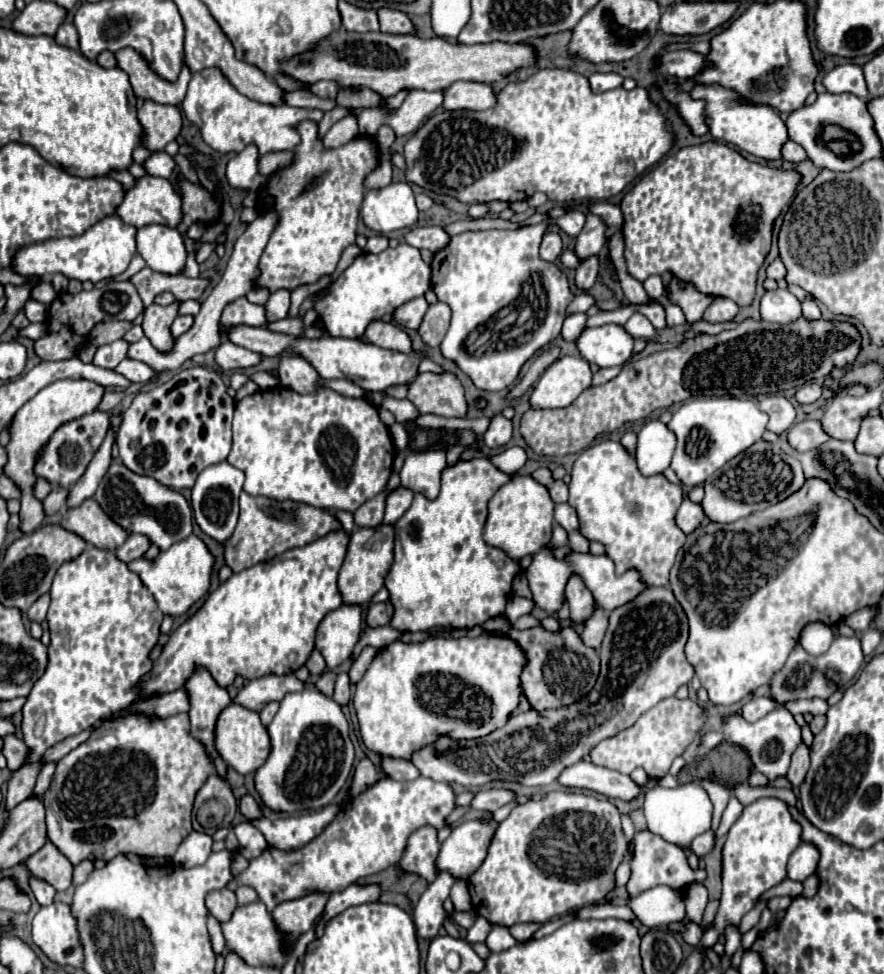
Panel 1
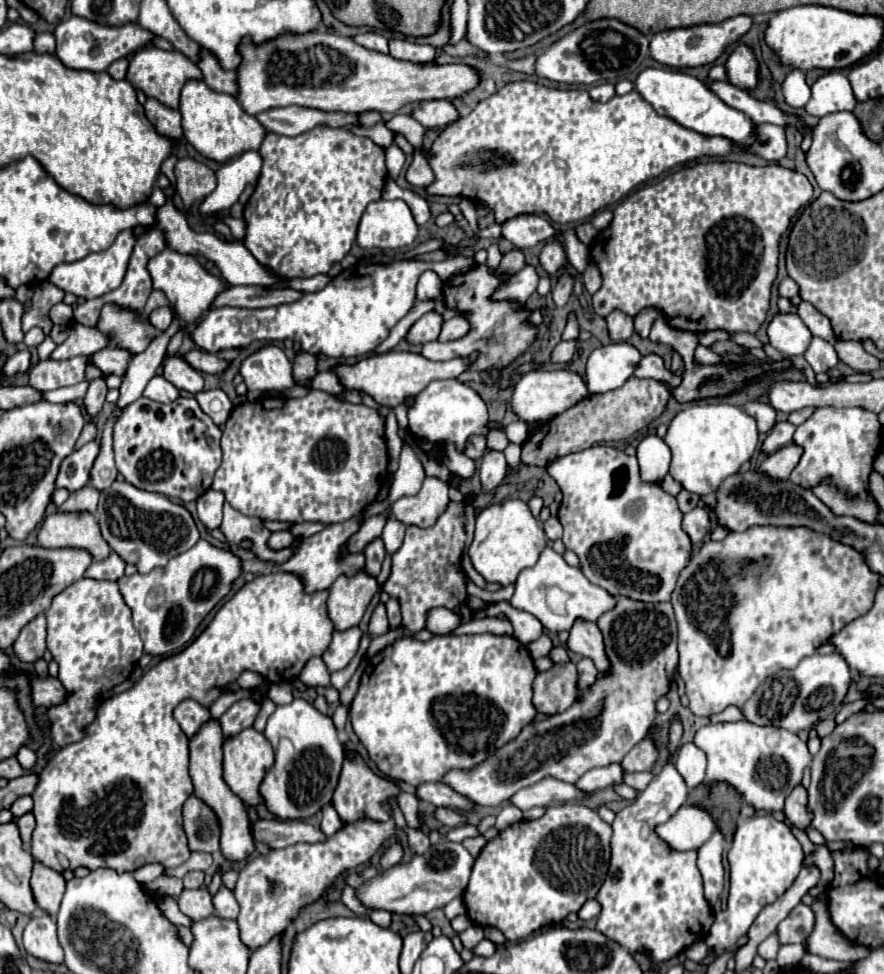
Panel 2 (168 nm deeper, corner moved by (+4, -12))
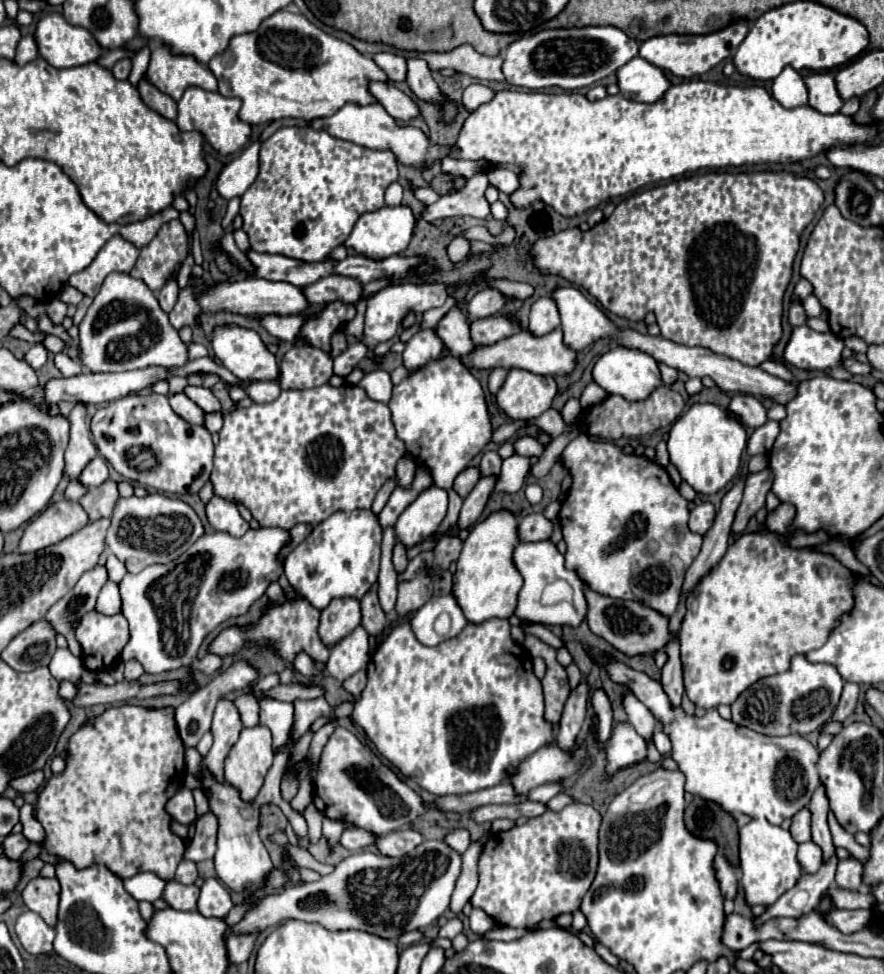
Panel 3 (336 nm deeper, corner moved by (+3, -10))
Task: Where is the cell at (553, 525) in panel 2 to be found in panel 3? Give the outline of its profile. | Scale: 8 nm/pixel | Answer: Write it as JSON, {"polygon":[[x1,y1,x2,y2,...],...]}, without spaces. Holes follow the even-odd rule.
{"polygon":[[529,514,519,520,519,538,521,542,539,542,549,540,555,524,543,514]]}

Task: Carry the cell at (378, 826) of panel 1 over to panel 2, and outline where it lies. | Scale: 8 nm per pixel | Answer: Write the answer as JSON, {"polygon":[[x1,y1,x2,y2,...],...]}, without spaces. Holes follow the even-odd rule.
{"polygon":[[394,818,384,824,372,820,358,820,346,824,326,842,294,844,282,850,270,850,266,856,250,860,240,870,234,888,236,902,240,904,240,914,236,918,240,940,252,952,268,944,298,916,302,906,318,900,332,886,334,878,338,878,350,868,368,862,394,834,396,834]]}

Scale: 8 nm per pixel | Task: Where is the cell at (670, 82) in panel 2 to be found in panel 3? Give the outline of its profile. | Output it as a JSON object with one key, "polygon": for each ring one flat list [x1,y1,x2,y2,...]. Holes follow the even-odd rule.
{"polygon":[[633,58,629,64,617,70,621,94,629,100,655,104,671,88,665,72,643,58]]}

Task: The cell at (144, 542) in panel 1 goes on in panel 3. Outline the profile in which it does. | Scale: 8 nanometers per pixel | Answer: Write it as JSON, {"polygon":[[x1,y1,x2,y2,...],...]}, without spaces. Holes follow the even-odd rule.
{"polygon":[[95,566,89,572,85,572,79,582,47,612,47,620,53,624,55,632,63,634,67,638,69,650,75,656,81,656,81,648,73,638,73,624,89,610,95,608,97,594,101,592,103,584,107,582,107,568,105,566]]}

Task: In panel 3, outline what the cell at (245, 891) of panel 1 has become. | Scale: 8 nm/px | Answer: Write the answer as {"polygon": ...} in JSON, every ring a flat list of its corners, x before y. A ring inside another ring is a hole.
{"polygon":[[207,878,205,884,201,886,201,896,199,896,199,902,197,902,197,910,203,916,225,918,231,908,233,908,233,902,231,902,229,890,217,878]]}

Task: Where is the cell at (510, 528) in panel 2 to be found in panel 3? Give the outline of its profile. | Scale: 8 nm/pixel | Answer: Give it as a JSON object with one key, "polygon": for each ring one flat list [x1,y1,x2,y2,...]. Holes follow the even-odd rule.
{"polygon":[[497,510,489,518,477,522,461,550,457,560,457,574,453,584,453,596,463,608,469,622,485,622,489,618,509,618,517,604,521,590,521,574,513,564,513,548,519,542,517,536,519,518,509,510]]}

